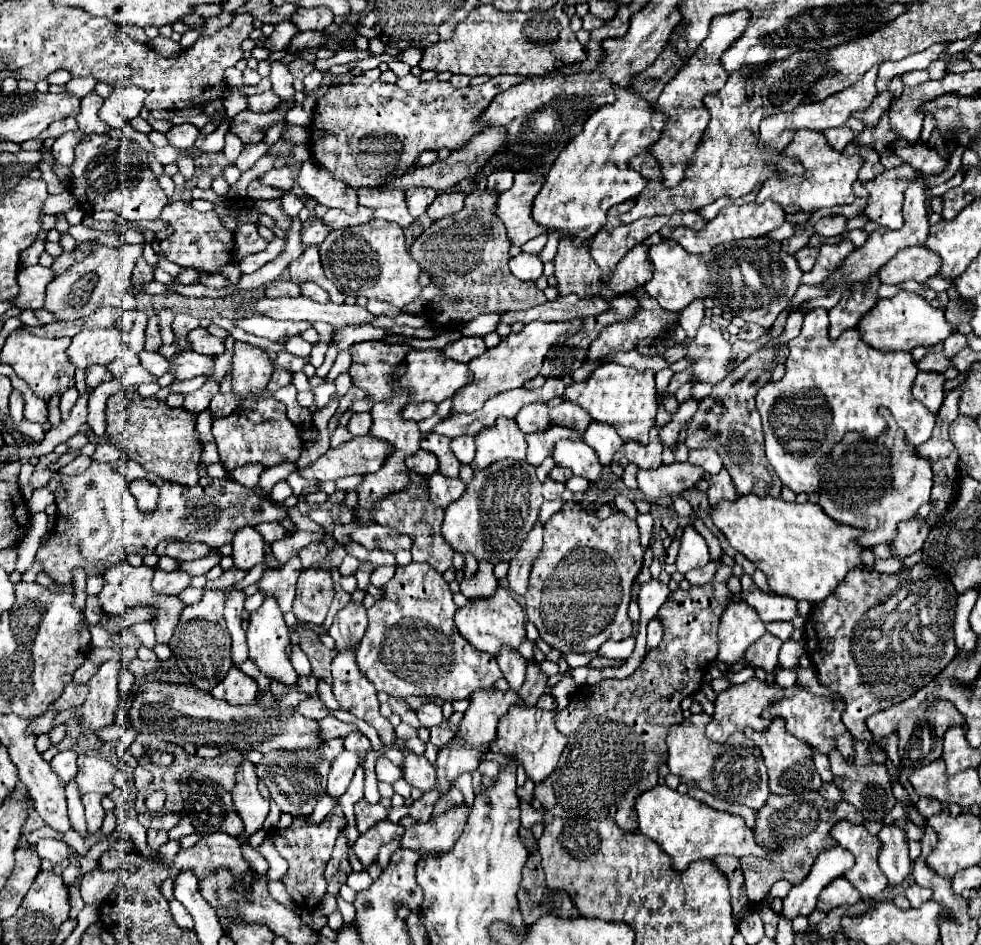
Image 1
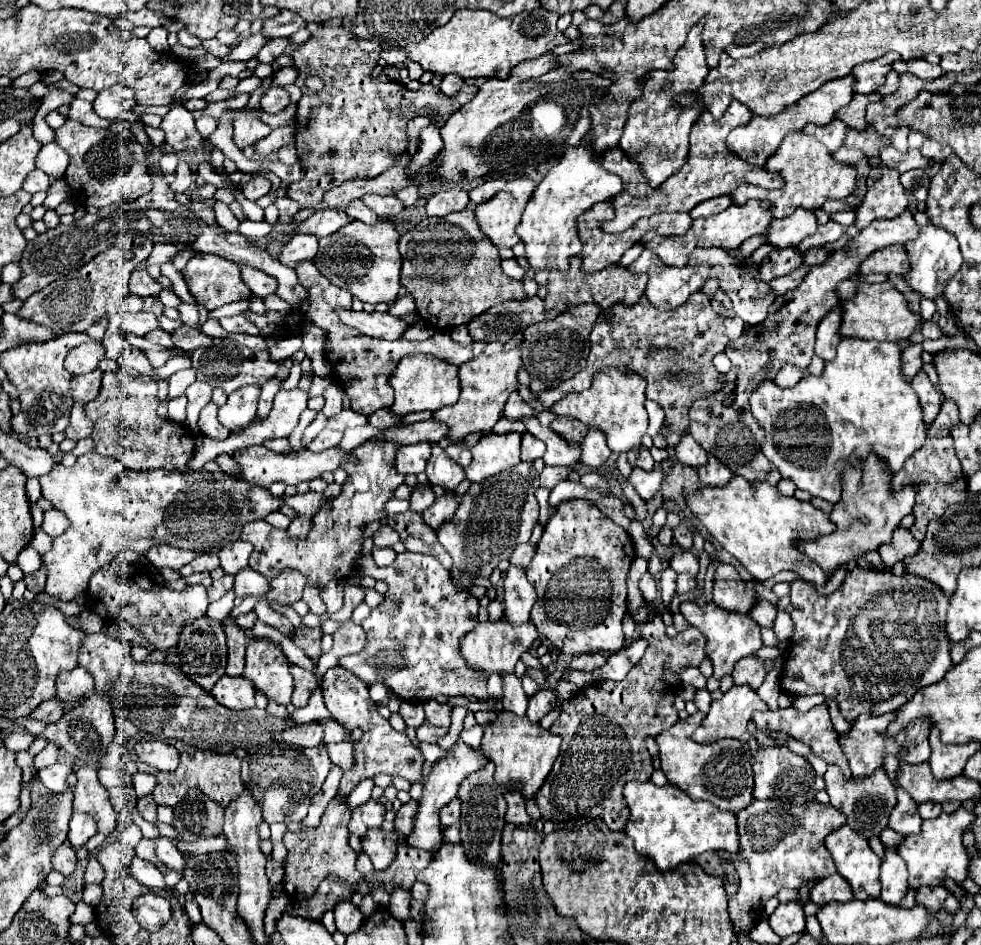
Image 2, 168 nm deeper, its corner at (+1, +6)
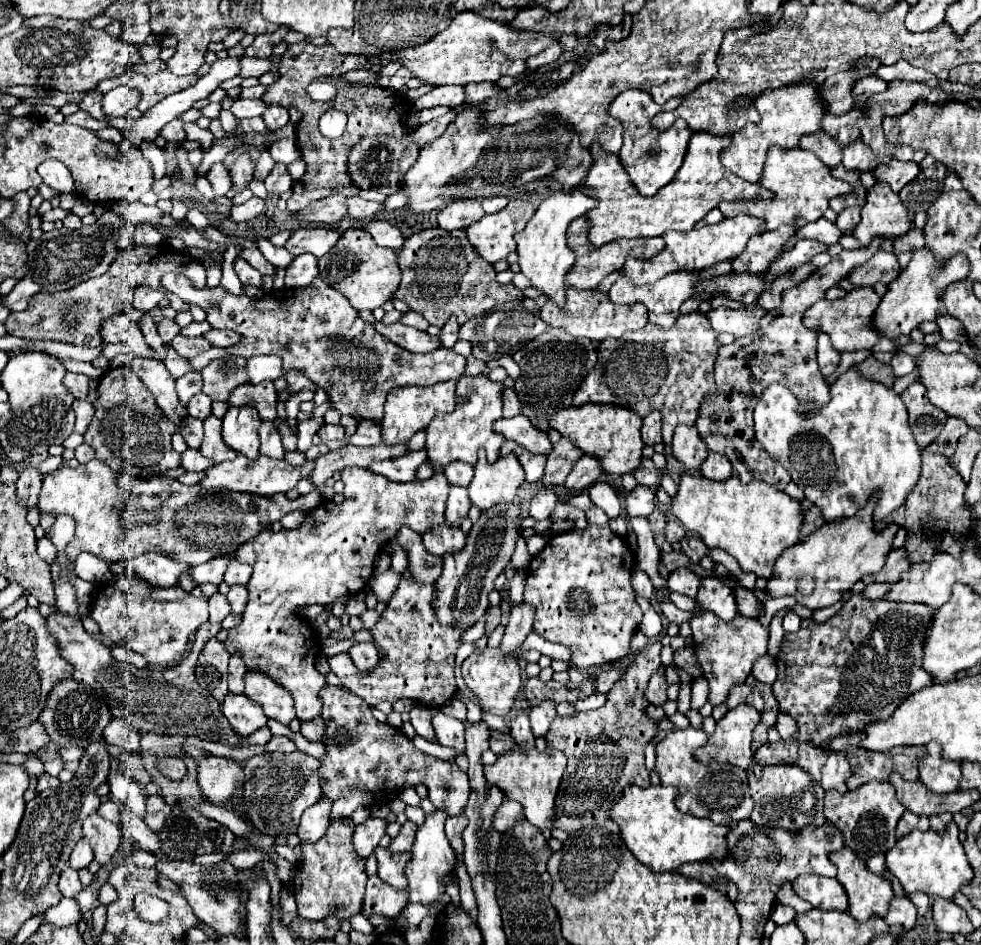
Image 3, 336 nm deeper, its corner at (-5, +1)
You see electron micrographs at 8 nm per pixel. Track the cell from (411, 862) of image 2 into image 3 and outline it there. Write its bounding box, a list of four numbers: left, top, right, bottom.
[361,875,409,919]

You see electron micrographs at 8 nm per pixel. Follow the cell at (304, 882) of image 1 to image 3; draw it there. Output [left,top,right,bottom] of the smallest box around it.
[293,819,367,921]

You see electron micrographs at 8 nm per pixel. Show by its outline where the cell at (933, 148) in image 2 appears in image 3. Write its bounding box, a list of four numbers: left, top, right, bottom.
[899,157,947,211]

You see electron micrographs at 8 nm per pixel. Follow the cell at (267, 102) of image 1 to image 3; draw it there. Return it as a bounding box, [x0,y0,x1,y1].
[229,151,253,191]

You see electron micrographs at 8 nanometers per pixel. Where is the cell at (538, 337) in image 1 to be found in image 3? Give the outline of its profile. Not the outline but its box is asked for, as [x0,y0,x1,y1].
[425,375,505,471]

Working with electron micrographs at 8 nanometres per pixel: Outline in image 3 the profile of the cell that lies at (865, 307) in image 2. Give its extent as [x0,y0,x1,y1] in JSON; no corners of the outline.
[805,287,879,353]

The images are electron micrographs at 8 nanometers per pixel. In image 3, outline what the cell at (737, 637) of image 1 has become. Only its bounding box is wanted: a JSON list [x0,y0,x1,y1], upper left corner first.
[689,611,767,705]

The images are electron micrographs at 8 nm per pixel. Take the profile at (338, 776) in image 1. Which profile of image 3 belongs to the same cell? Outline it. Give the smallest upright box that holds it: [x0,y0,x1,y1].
[297,799,331,841]

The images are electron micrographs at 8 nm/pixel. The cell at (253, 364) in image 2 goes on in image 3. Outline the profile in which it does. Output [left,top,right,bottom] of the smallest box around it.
[203,357,249,401]

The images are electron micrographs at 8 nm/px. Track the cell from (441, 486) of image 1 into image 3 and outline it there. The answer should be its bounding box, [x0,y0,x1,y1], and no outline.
[423,525,465,559]

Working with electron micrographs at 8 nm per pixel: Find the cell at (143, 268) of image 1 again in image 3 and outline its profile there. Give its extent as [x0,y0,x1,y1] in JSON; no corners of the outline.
[133,287,165,313]

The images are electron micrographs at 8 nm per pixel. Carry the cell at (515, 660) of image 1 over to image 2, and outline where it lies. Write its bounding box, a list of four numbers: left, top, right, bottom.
[501,672,527,716]

